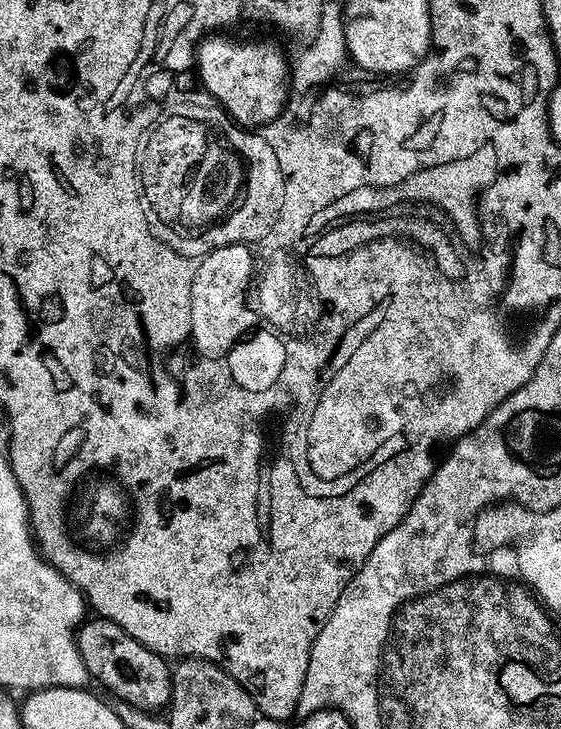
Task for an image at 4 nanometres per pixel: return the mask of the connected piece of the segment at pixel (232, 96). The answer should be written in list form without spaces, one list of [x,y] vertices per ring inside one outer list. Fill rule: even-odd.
[[[224,34],[201,39],[194,52],[194,72],[200,75],[205,90],[213,96],[209,97],[235,123],[249,130],[259,130],[263,124],[278,119],[288,106],[289,57],[285,49],[283,52],[272,40],[235,40],[232,36],[220,35]],[[211,48],[212,56],[208,56]]]

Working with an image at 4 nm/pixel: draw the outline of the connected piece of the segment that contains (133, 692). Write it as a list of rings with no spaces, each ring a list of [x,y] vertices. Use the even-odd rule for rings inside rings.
[[[88,618],[76,629],[74,635],[78,654],[82,654],[82,662],[89,677],[96,679],[97,676],[119,701],[147,710],[163,709],[171,701],[169,661],[154,650],[142,646],[142,642],[130,638],[122,626],[103,618]]]

